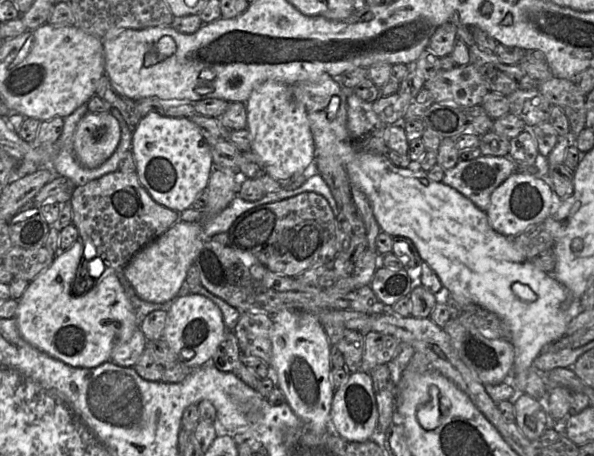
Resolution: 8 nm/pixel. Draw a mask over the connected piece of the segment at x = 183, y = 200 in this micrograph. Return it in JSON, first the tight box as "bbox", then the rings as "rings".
{"bbox":[132,112,214,213],"rings":[[[149,112],[142,117],[133,132],[132,153],[136,161],[136,173],[141,185],[158,204],[177,213],[192,207],[198,194],[207,188],[214,169],[210,146],[198,127],[186,117],[169,117]]]}

